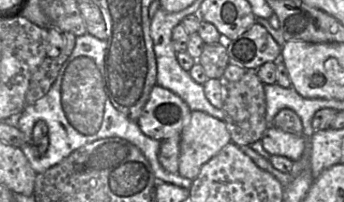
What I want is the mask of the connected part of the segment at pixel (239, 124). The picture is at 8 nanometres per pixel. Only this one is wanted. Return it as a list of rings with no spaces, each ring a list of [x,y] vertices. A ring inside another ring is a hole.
[[[246,71],[244,76],[234,82],[224,82],[224,122],[230,133],[231,142],[237,146],[248,146],[260,141],[268,125],[266,123],[266,101],[264,84],[256,71]]]

